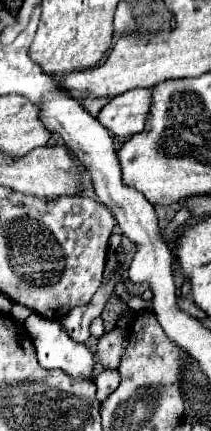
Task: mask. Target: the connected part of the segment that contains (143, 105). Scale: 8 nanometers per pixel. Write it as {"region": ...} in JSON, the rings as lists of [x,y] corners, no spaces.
{"region":[[[133,88],[121,96],[115,96],[109,104],[105,104],[105,108],[101,108],[97,118],[113,136],[127,138],[143,130],[149,106],[151,106],[151,90]]]}

